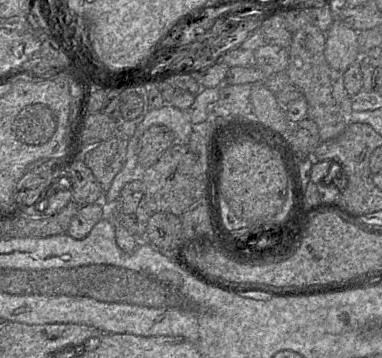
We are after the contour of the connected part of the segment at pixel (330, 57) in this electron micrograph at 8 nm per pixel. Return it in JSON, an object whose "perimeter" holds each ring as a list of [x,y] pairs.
{"perimeter":[[[335,19],[326,32],[324,50],[325,59],[332,68],[345,72],[353,62],[360,60],[358,34],[359,31]]]}

